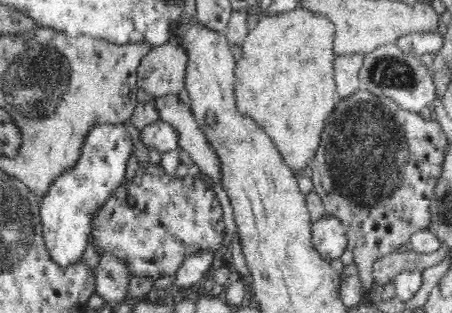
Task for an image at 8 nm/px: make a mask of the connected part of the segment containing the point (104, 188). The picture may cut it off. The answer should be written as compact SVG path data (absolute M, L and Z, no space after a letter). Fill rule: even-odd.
M123 124L92 126L81 141L76 162L66 167L53 180L53 184L41 198L39 216L43 224L43 240L46 241L52 259L62 267L73 264L82 256L99 208L125 180L124 170L132 148L132 140Z

